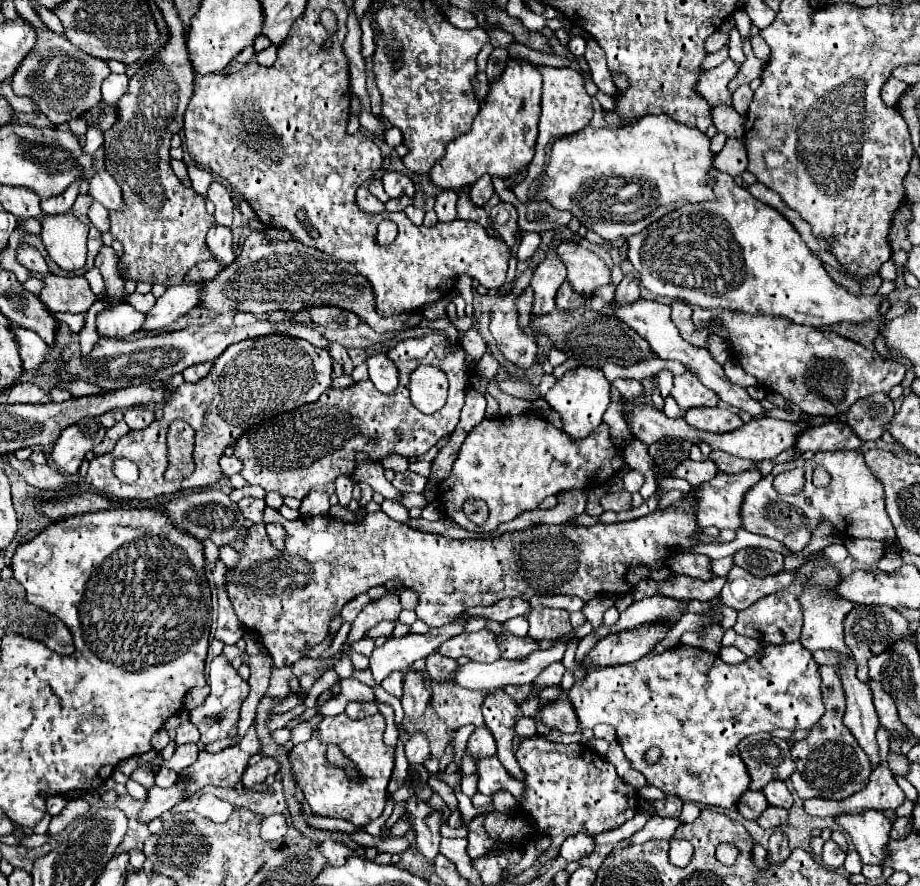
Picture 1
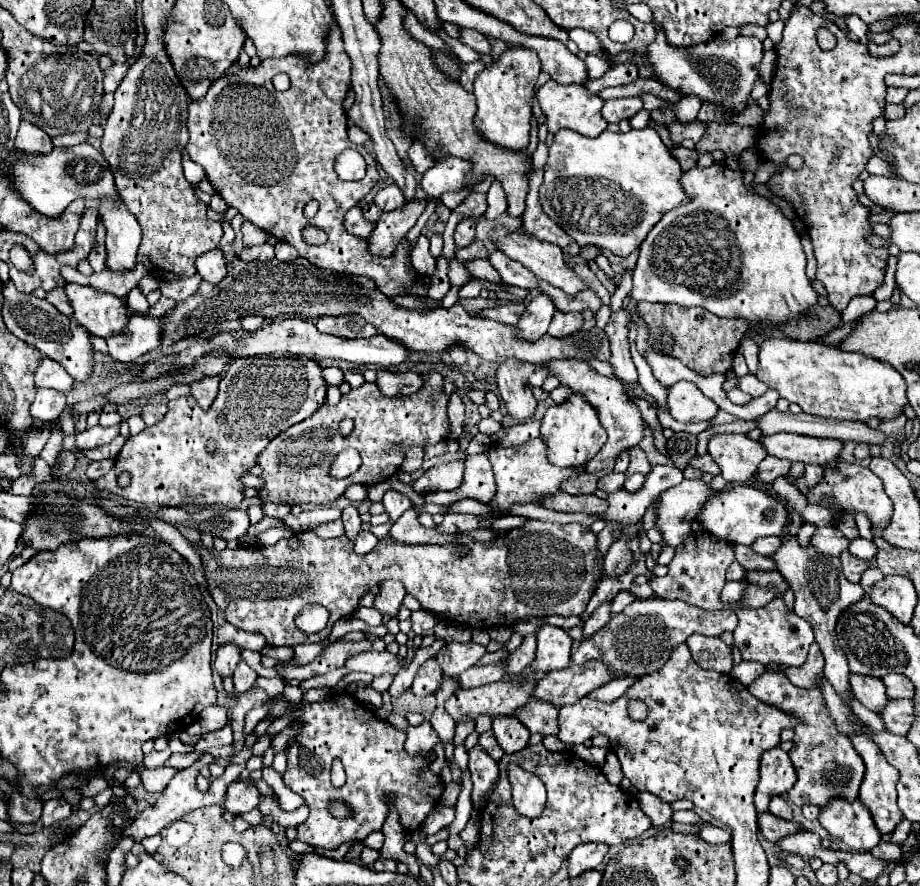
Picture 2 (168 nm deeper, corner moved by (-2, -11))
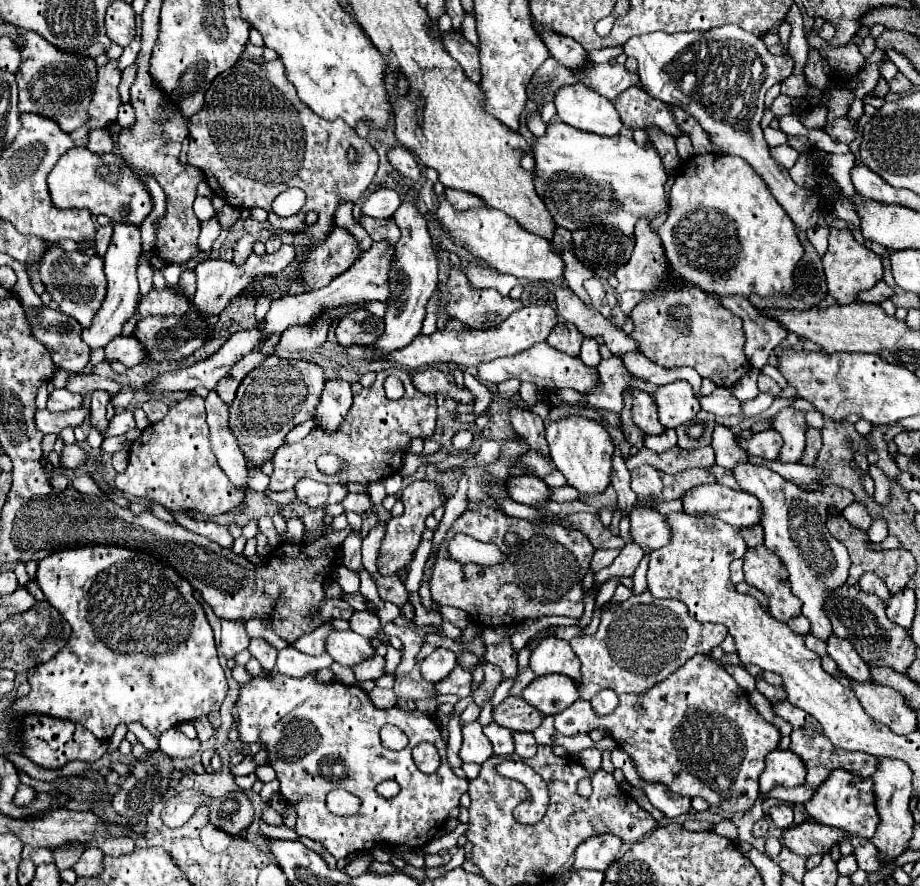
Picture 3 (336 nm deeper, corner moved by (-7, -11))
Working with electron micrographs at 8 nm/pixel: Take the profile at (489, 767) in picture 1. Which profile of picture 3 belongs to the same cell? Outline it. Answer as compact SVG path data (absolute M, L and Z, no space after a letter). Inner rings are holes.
M479 720L465 724L461 728L461 732L463 732L463 744L461 744L461 750L459 750L459 758L463 762L483 764L493 754L493 750L491 750L491 742L481 732Z

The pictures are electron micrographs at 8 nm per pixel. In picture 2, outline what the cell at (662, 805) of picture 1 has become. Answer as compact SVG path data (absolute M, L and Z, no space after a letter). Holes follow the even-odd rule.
M684 810L684 812L674 812L674 822L680 822L680 824L698 824L702 822L698 814L694 814L692 810Z

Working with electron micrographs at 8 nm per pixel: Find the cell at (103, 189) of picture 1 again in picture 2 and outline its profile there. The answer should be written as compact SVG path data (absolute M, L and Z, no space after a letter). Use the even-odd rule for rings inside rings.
M100 202L100 218L106 226L106 252L108 252L108 270L130 270L136 264L136 250L140 244L140 226L136 216L124 206L124 202Z

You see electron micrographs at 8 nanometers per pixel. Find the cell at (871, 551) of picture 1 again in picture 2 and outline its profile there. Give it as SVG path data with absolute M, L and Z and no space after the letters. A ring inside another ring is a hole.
M863 512L856 514L855 522L858 530L860 530L860 536L862 536L862 538L866 538L866 540L872 540L872 538L874 538L874 536L872 536L872 530L870 530L871 524L866 514Z

